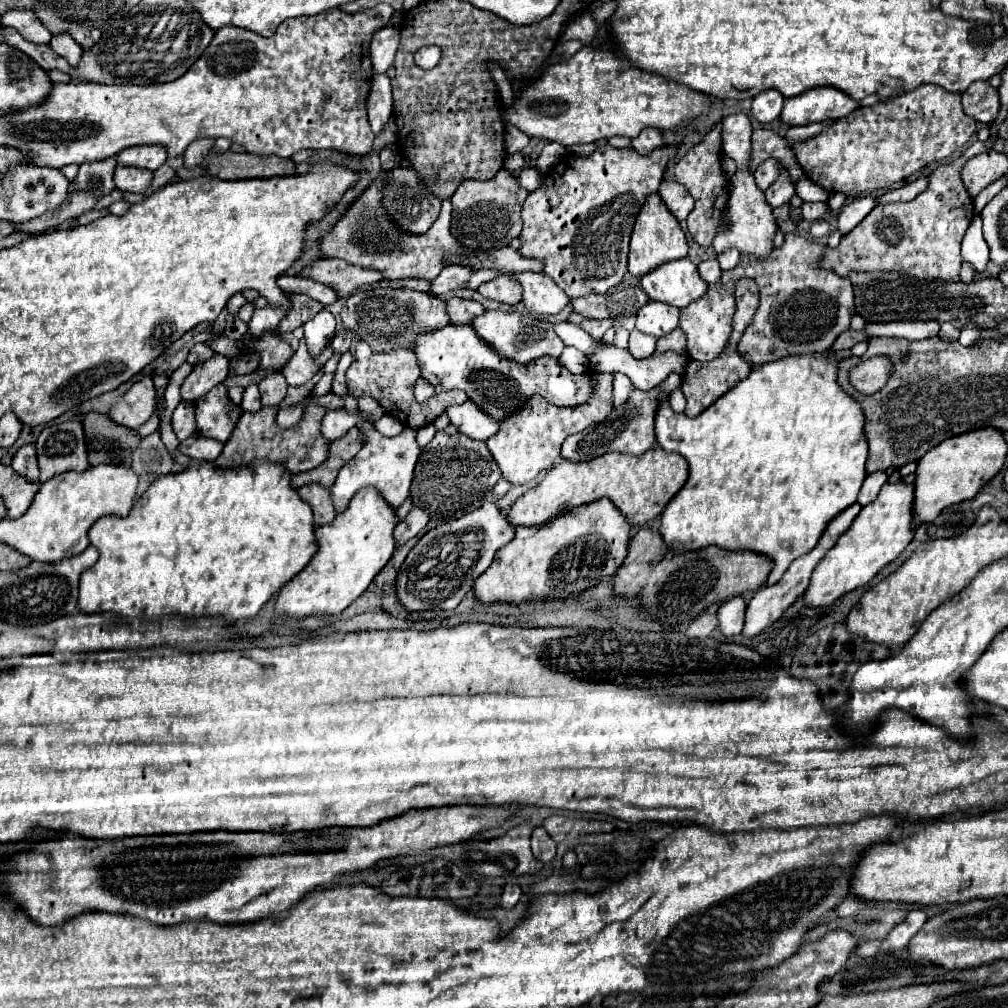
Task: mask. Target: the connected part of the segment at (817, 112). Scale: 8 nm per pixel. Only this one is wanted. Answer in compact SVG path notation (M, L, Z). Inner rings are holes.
M813 88L803 96L787 98L781 110L781 120L789 126L805 126L811 122L837 120L857 108L857 102L849 100L847 94L833 88Z

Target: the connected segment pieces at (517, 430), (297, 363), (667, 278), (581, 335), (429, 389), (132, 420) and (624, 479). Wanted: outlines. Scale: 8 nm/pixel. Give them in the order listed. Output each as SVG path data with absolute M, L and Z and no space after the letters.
M587 372L593 384L593 394L589 402L579 406L555 406L545 398L531 396L519 410L507 416L501 422L501 428L495 436L487 440L495 462L499 464L503 476L511 484L525 484L539 476L539 472L549 470L561 458L561 444L567 436L585 430L591 424L601 422L613 410L613 374Z
M305 338L299 340L299 348L295 350L293 358L285 364L285 368L281 370L283 376L287 378L287 384L293 384L293 386L299 386L299 384L307 384L319 368L323 368L323 364L333 356L333 350L331 348L325 348L317 358L311 356L307 352L307 344L305 344Z
M683 258L653 268L645 276L641 276L641 286L651 300L683 308L691 304L691 300L703 296L707 282L699 278L697 266L689 258Z
M557 322L555 332L563 340L565 346L575 346L581 352L589 352L593 346L597 346L597 342L587 332L583 332L583 328L579 328L571 322Z
M420 378L415 383L414 394L416 400L419 400L419 402L425 402L427 398L431 398L431 396L435 394L435 390L433 390L433 386L429 384L427 380Z
M141 376L111 408L109 416L125 428L137 430L155 410L155 386L151 376Z
M653 446L641 456L607 452L587 462L557 462L545 478L527 490L511 508L507 518L515 526L541 526L551 518L599 498L611 498L613 504L627 516L633 526L643 526L663 514L669 500L683 488L689 478L689 464L677 452L667 452L661 446Z

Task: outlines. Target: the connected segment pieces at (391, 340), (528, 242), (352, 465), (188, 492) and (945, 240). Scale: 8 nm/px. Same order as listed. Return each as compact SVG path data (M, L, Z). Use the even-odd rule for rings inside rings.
M373 288L355 292L347 298L341 310L341 322L361 340L371 344L371 348L375 348L377 352L389 352L391 348L411 348L419 332L439 330L449 320L445 312L445 302L441 298L433 298L425 292L415 290Z
M677 140L677 142L665 142L667 146L663 146L663 148L655 148L651 154L647 154L647 156L641 156L641 154L637 154L633 148L623 148L623 150L619 150L619 148L613 148L613 146L609 146L609 144L605 144L605 146L597 146L595 148L595 152L591 154L591 156L567 156L567 158L563 158L557 166L555 166L555 170L553 170L553 174L549 174L549 176L545 176L545 180L543 180L543 184L535 190L535 192L529 192L529 196L527 196L527 200L525 200L525 204L523 204L523 212L521 212L521 216L523 216L523 232L521 232L521 236L519 236L519 240L521 240L521 254L523 256L535 256L535 258L543 258L545 260L545 270L543 270L543 274L547 274L547 276L551 276L553 280L557 280L557 284L567 292L567 296L573 300L573 298L581 298L581 296L589 296L589 294L603 294L603 292L607 292L609 288L613 288L615 284L619 284L621 280L623 280L623 274L627 272L627 252L629 252L629 238L631 238L631 230L633 230L633 224L635 224L635 216L639 214L639 208L643 206L643 202L645 202L645 198L651 194L651 192L657 192L657 188L659 188L659 184L661 184L661 180L663 180L663 172L665 172L665 166L669 164L669 160L671 158L675 158L675 154L677 154L677 148L681 146L681 140Z
M367 422L359 424L359 428L365 434L363 448L359 450L359 454L353 460L349 460L339 470L339 476L337 476L337 480L335 480L335 484L331 488L335 510L343 512L347 508L349 500L353 498L353 494L357 490L361 490L363 486L379 488L381 496L389 502L389 506L397 510L403 504L403 500L409 496L413 470L415 470L415 464L417 464L417 458L419 458L419 452L421 452L421 448L417 444L417 438L415 438L417 430L405 426L401 434L397 434L393 438L387 438L387 436L381 436L379 432L375 432Z
M261 458L247 466L233 468L219 468L217 464L205 462L177 474L159 476L147 492L137 498L127 518L99 518L89 530L89 540L99 550L99 560L81 576L81 612L111 612L133 618L135 608L137 614L147 620L163 614L193 618L225 616L227 622L253 618L287 580L309 564L319 548L311 506L291 488L291 472L287 472L281 462Z
M973 142L957 160L939 166L929 174L929 188L911 202L877 204L849 234L845 234L837 248L825 248L819 258L825 270L839 276L849 272L909 272L921 280L959 280L961 270L961 240L973 218L973 200L963 188L961 168L963 164L983 150L989 150L985 142Z

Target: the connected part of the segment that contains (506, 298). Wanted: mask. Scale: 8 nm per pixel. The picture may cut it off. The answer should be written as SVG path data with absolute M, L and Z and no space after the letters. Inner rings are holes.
M503 274L503 276L497 276L495 280L489 280L485 284L479 286L479 292L485 296L485 298L491 298L491 300L497 300L497 302L503 302L503 304L509 304L509 306L515 306L521 302L521 296L523 296L523 288L517 280L513 280L511 276Z

